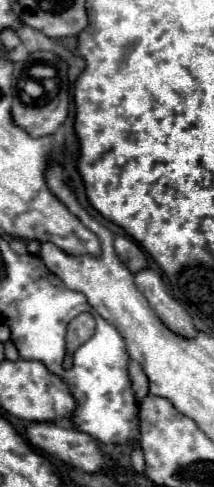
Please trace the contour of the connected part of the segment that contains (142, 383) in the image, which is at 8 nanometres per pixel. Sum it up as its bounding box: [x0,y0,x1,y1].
[130,361,148,401]

